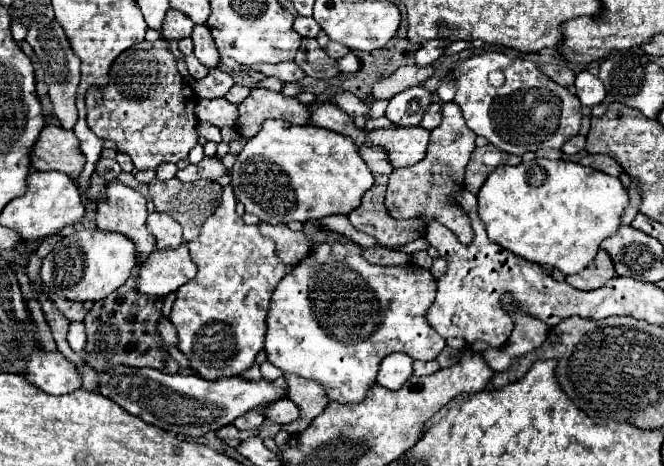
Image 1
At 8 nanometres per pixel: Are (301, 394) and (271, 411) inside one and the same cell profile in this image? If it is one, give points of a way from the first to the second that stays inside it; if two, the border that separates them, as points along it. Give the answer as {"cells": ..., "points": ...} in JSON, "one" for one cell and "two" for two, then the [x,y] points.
{"cells":"two","points":[[282,425],[291,424],[301,416],[300,408],[286,396]]}

